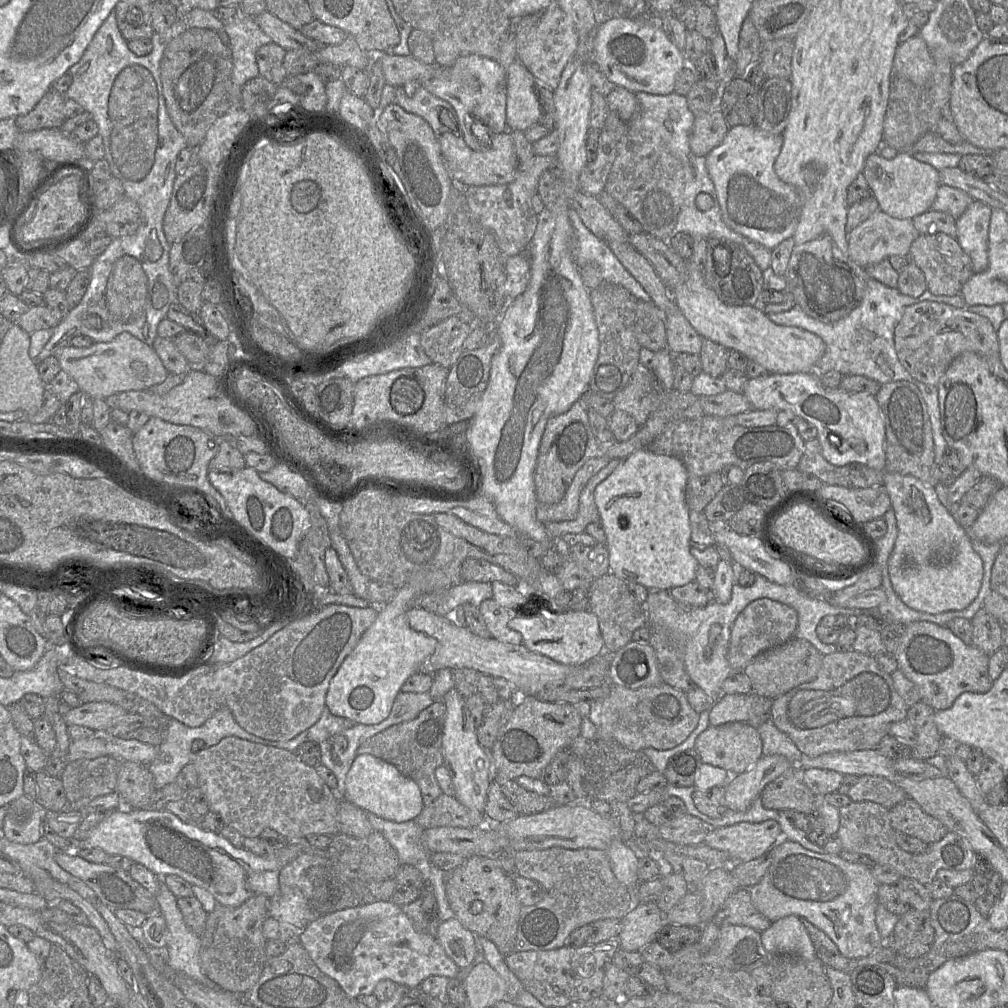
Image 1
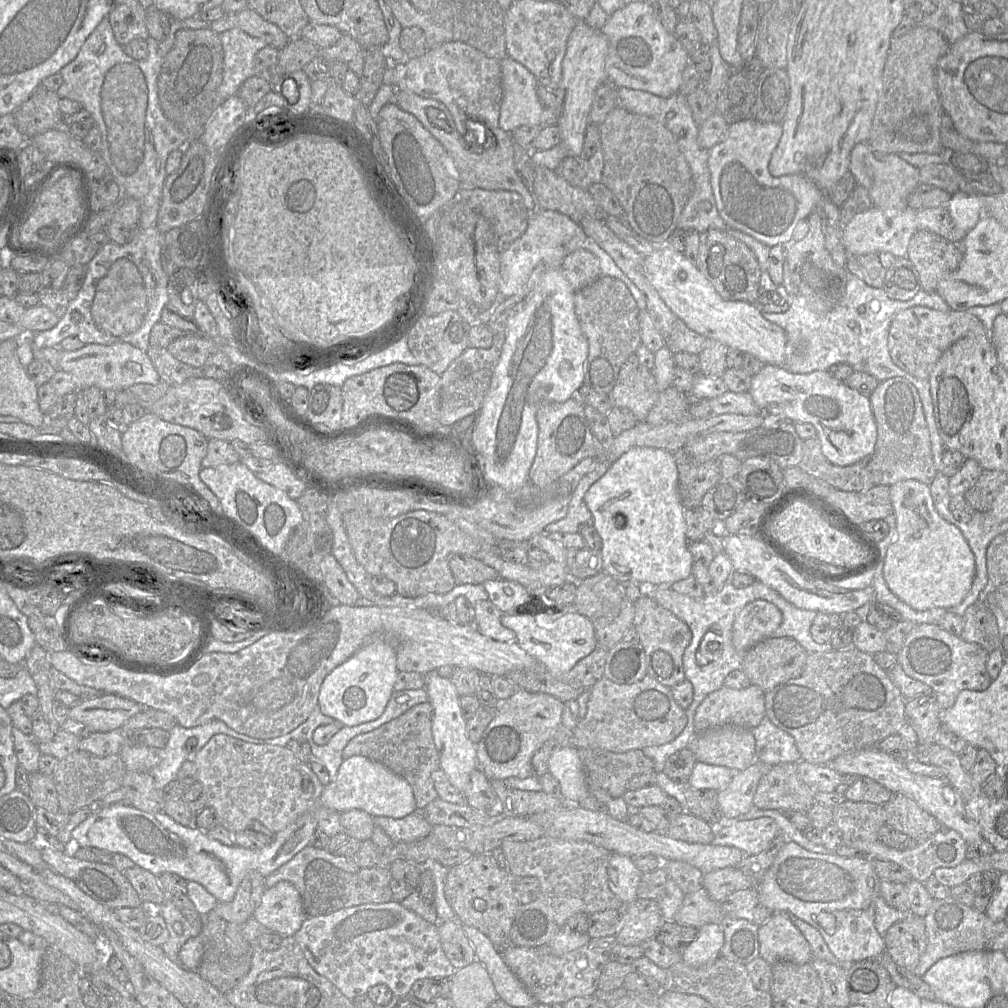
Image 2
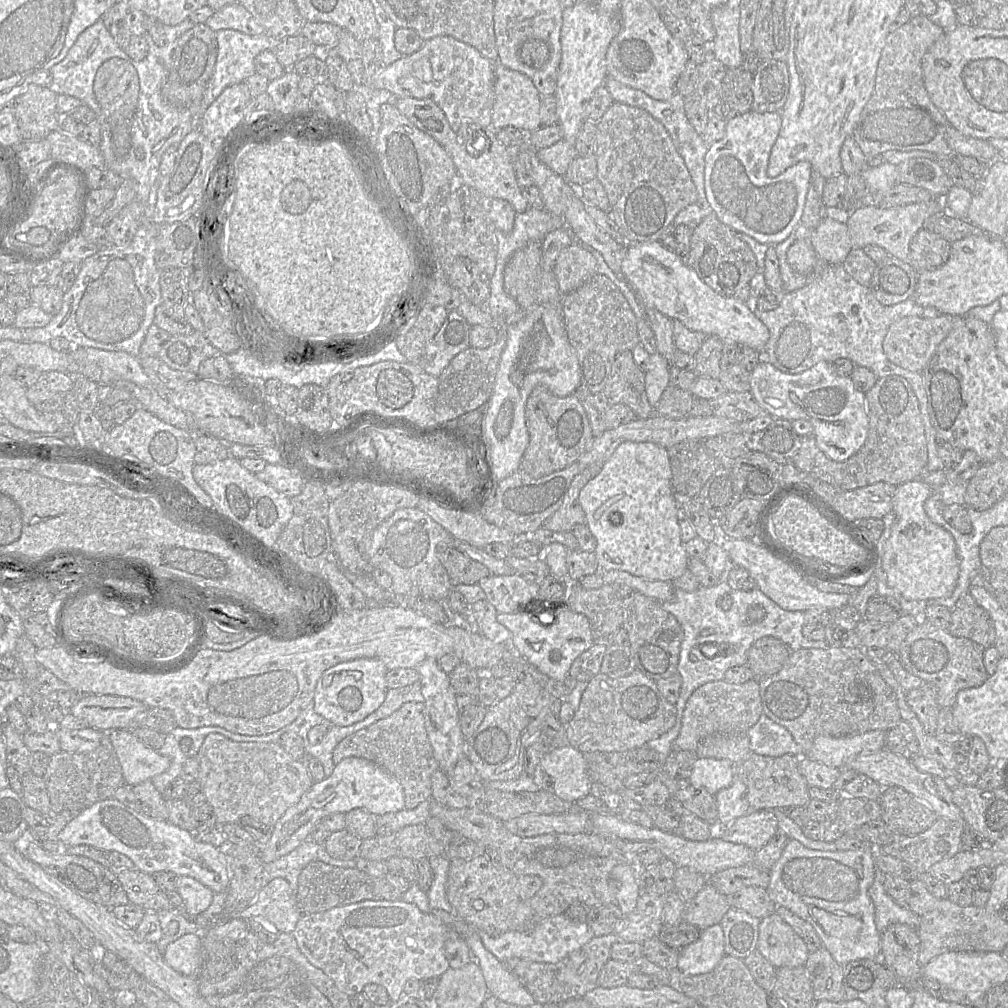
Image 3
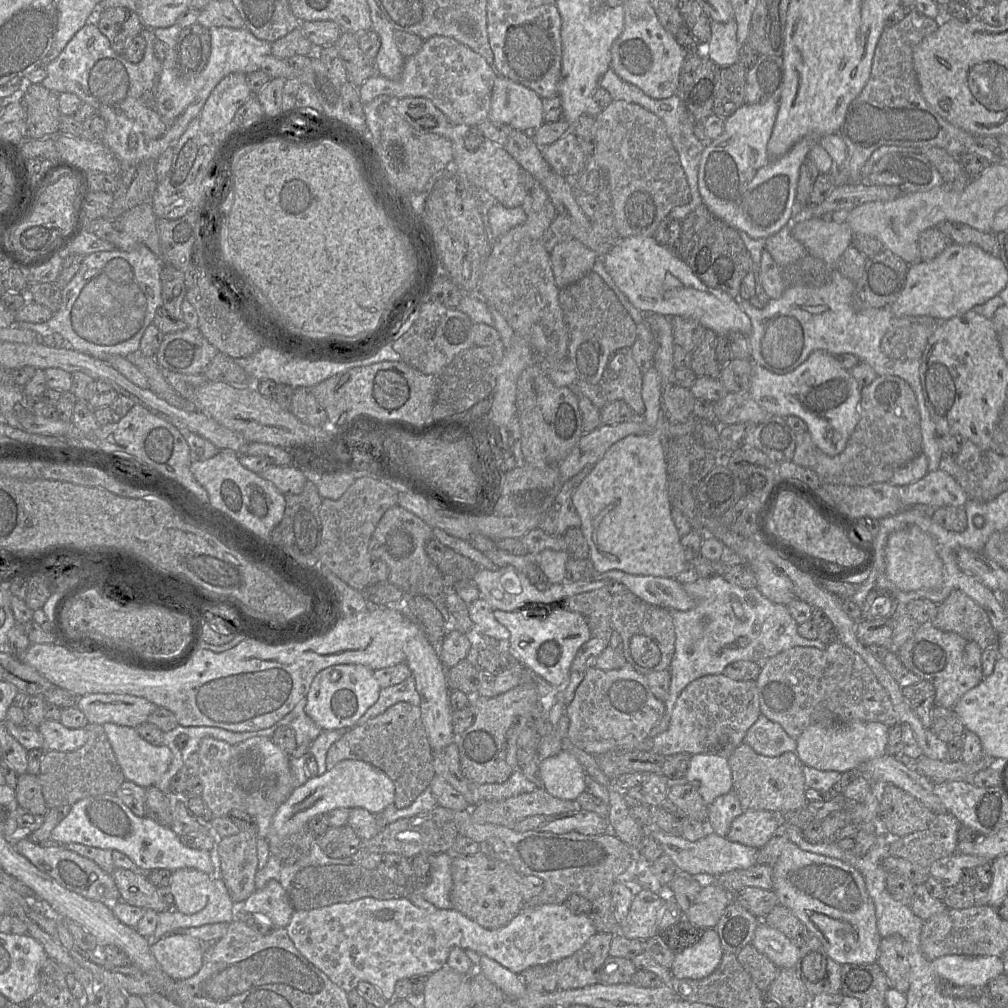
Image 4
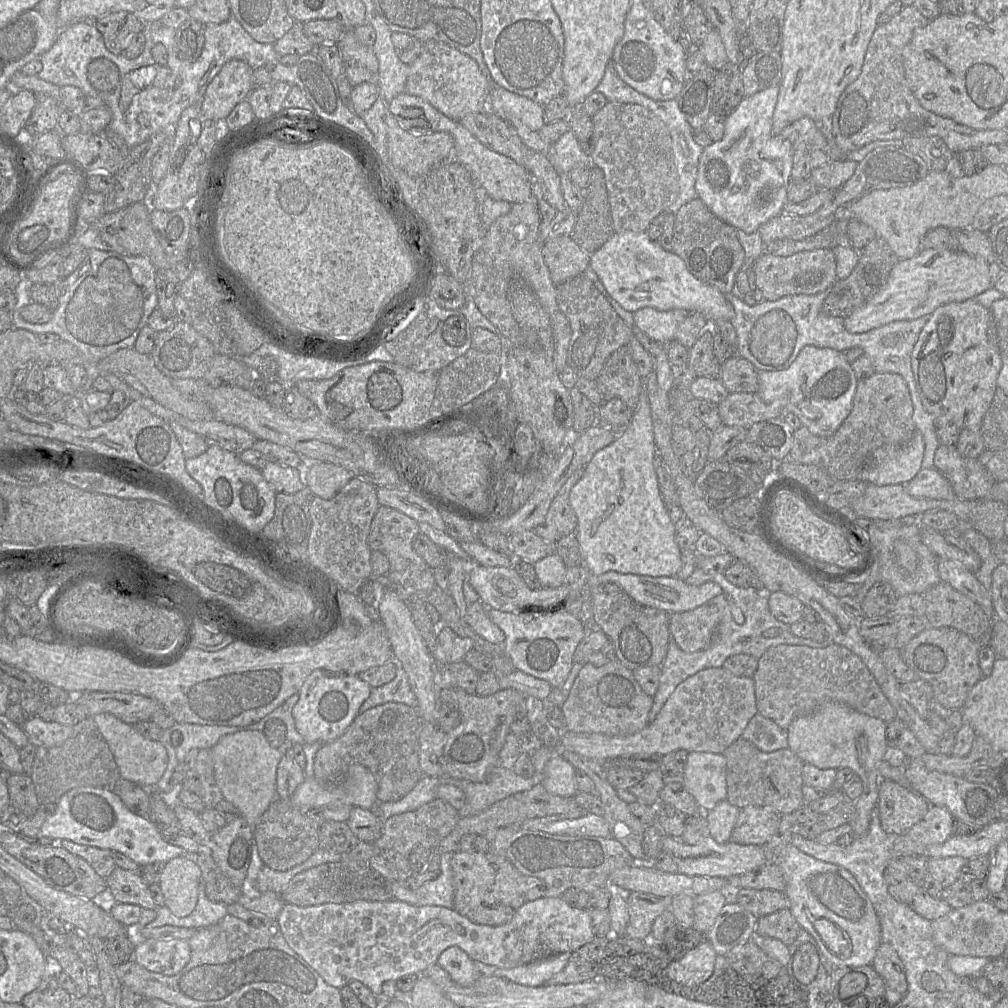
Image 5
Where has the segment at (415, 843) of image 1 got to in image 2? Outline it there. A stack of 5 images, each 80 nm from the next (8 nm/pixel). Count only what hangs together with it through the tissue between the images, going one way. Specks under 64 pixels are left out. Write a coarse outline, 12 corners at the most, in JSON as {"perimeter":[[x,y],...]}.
{"perimeter":[[422,809],[403,818],[374,816],[393,843],[417,842],[433,826]]}

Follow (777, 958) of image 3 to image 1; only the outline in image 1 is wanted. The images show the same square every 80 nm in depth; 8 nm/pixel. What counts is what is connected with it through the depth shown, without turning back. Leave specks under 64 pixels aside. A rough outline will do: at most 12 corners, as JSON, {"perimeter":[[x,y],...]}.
{"perimeter":[[789,915],[761,932],[770,955],[815,959],[803,921]]}

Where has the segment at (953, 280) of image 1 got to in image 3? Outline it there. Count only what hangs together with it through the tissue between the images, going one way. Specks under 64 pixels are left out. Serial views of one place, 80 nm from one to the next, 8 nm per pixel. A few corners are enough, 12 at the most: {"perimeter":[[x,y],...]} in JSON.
{"perimeter":[[922,228],[910,243],[918,274],[948,261],[949,241]]}

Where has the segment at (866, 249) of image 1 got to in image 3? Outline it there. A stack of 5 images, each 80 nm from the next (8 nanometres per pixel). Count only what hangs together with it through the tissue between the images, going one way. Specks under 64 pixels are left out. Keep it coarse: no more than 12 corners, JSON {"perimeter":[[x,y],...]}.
{"perimeter":[[943,198],[852,210],[854,248],[877,245],[910,263],[910,243]]}

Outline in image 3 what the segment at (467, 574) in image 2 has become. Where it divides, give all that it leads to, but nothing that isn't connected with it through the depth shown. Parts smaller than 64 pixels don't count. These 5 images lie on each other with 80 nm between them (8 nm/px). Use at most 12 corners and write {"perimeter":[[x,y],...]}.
{"perimeter":[[451,543],[437,557],[452,586],[477,584],[491,575],[486,566]]}

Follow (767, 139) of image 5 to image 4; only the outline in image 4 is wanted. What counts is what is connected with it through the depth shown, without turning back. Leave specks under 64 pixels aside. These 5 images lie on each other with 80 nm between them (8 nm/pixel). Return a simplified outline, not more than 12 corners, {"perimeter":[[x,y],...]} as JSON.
{"perimeter":[[779,101],[745,103],[706,146],[698,188],[716,217],[766,239],[802,213],[800,167],[815,145],[772,160]]}

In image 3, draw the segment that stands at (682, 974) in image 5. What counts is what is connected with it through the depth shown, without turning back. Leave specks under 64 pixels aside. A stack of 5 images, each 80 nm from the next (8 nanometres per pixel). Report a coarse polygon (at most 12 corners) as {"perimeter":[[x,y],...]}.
{"perimeter":[[719,923],[678,955],[677,968],[691,975],[712,971],[724,955]]}

